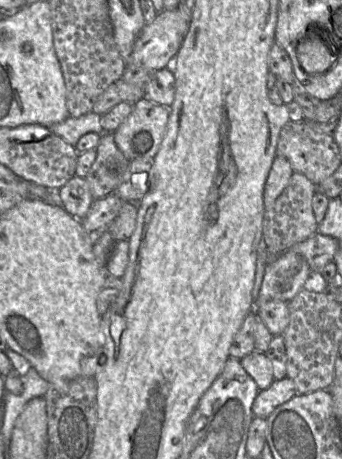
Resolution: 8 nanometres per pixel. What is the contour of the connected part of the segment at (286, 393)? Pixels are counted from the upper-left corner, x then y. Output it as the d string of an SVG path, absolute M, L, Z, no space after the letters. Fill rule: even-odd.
M288 377L274 381L269 388L259 390L252 405L254 417L267 419L276 407L286 403L297 394L295 383Z

